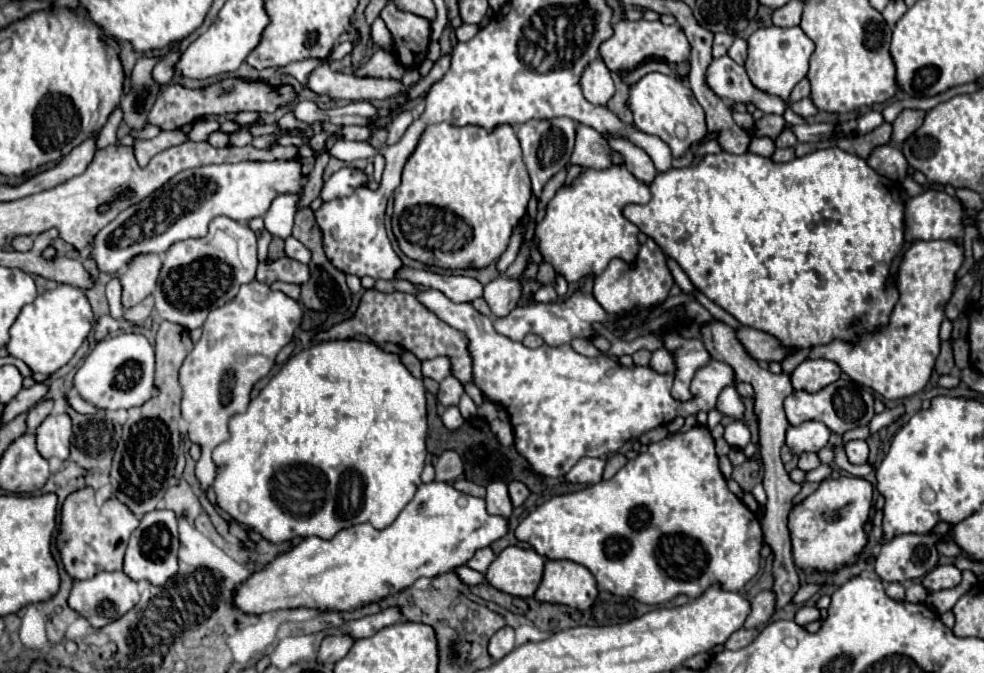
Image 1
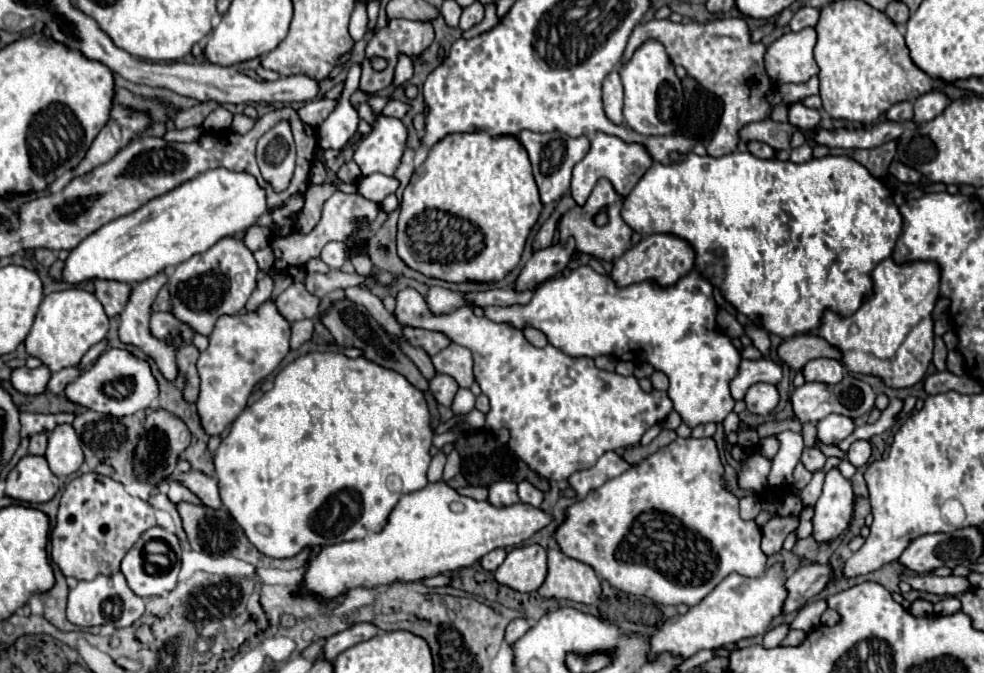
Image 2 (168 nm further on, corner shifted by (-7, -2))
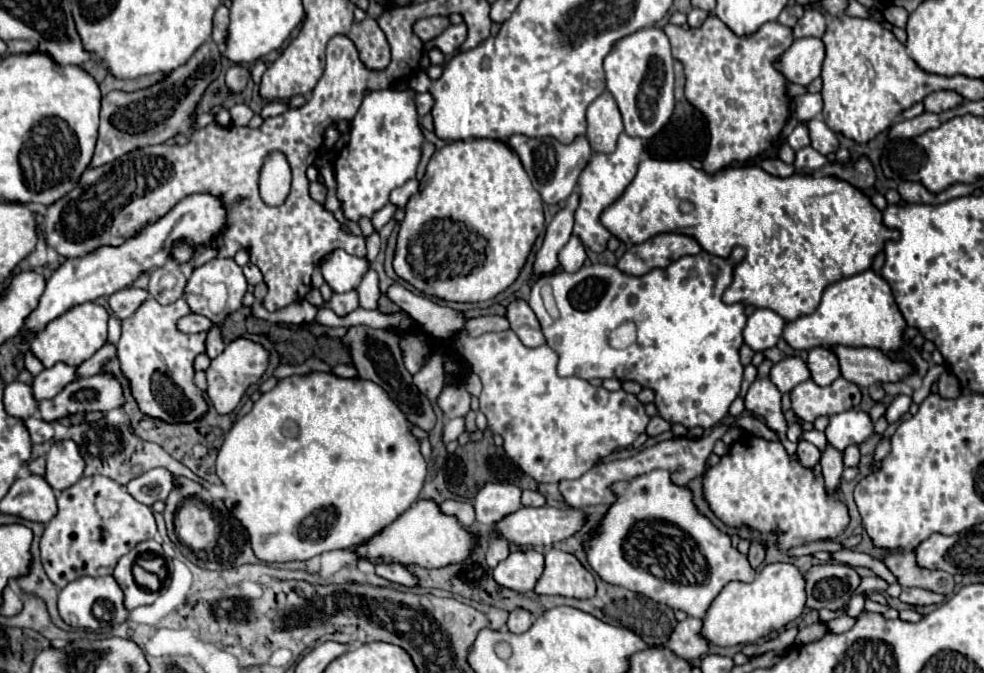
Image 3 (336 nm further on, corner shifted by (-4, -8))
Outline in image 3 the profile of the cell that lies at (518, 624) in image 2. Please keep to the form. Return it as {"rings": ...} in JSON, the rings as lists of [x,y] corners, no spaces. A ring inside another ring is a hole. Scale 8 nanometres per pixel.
{"rings":[[[515,609],[509,613],[509,621],[507,621],[507,629],[511,633],[523,633],[531,627],[531,617],[529,617],[529,611],[525,609]]]}

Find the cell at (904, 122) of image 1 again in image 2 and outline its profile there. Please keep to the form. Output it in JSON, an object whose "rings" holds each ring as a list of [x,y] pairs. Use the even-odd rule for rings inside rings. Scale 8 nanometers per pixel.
{"rings":[[[940,91],[920,95],[914,101],[914,121],[920,125],[920,123],[926,123],[926,121],[934,119],[936,115],[940,115],[946,109],[948,103],[950,103],[950,99]]]}

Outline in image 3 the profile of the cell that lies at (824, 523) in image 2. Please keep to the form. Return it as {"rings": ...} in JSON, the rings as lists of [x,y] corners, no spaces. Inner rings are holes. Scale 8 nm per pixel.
{"rings":[[[831,445],[821,455],[821,467],[823,467],[823,479],[825,479],[825,491],[829,495],[837,493],[841,485],[841,473],[843,473],[843,457],[841,451],[835,451]]]}

